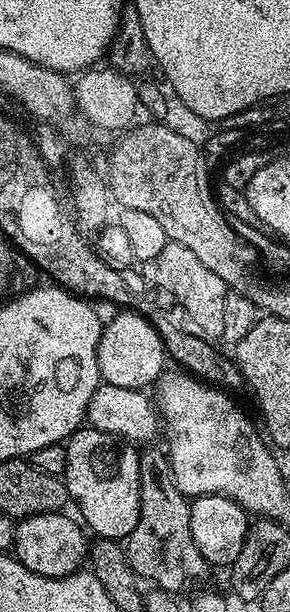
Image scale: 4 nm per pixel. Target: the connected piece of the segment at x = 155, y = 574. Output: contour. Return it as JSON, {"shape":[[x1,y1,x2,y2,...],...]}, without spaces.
{"shape":[[158,449,143,452,138,458,138,474,140,519,124,541,127,561,143,582,151,581,148,582,151,586,178,595,181,589,188,588,208,572,204,555,192,543,190,501,176,487,169,456,163,450,162,453]]}

